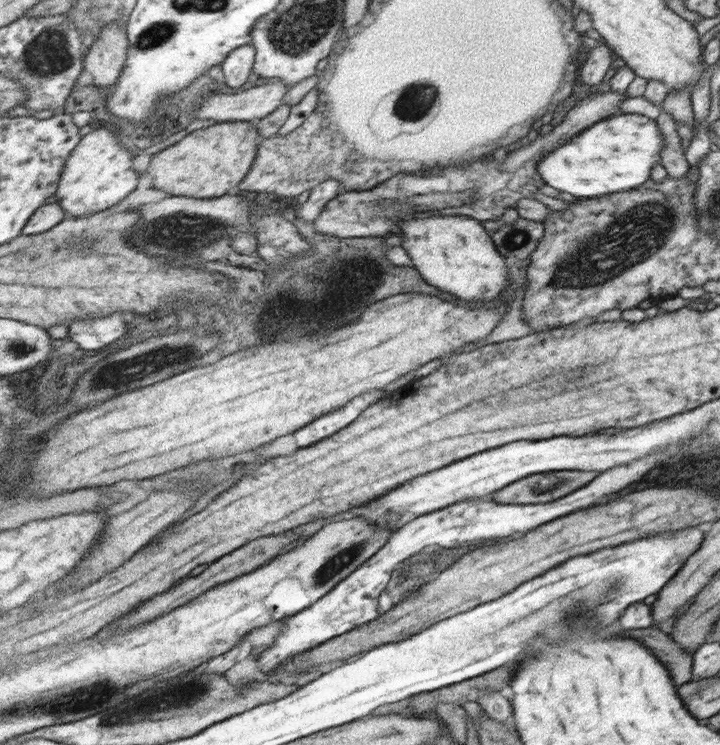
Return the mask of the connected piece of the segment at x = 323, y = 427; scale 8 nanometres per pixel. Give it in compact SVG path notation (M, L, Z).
M381 390L365 392L365 396L357 396L357 400L349 400L344 407L335 408L333 412L327 412L327 414L312 420L311 423L305 424L299 430L293 431L296 445L298 448L303 448L341 430L355 420L365 408L374 404L379 395L381 395Z

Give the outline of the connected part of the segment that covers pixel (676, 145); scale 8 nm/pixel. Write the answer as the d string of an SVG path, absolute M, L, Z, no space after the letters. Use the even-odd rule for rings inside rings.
M661 111L655 121L663 136L664 150L660 155L660 164L666 170L666 176L677 180L688 172L689 166L681 149L681 140L675 131L674 120Z

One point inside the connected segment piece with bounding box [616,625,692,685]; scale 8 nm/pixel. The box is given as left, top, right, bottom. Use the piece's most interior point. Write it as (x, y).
(673, 657)

